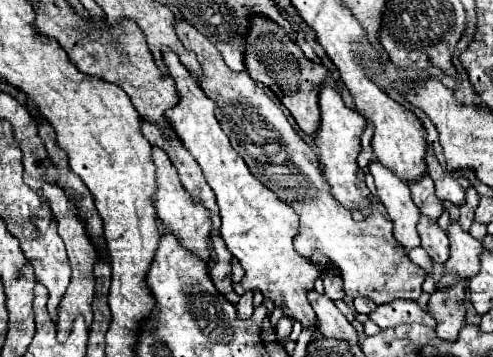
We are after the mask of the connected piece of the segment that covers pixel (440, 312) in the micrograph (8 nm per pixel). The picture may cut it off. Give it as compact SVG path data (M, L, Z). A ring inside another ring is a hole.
M467 279L457 281L451 287L437 287L429 299L429 313L437 319L437 335L447 341L455 341L461 325L465 323L465 285Z

